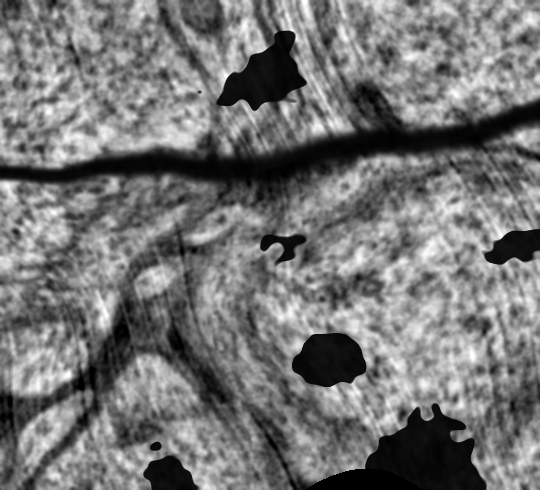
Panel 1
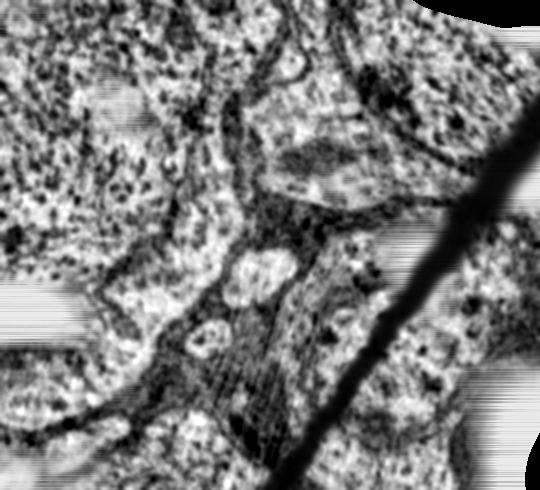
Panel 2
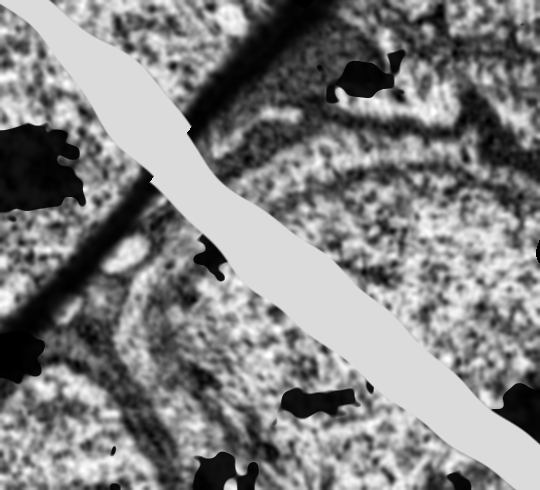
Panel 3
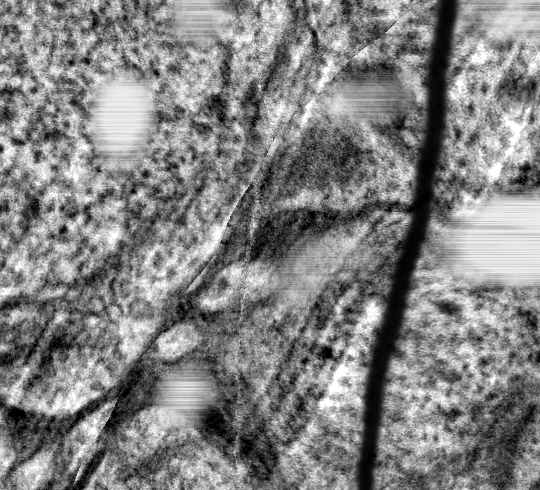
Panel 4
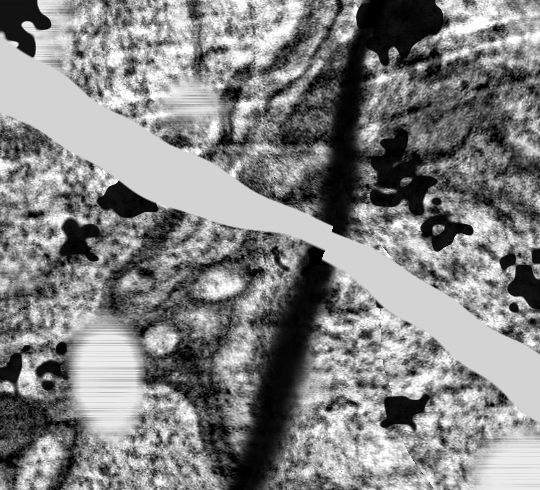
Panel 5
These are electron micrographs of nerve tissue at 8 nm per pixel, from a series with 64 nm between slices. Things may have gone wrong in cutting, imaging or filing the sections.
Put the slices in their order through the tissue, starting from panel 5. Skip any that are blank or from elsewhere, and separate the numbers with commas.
5, 3, 1, 4, 2

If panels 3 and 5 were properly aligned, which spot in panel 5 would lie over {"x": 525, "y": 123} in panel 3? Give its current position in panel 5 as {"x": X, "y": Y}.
{"x": 530, "y": 142}

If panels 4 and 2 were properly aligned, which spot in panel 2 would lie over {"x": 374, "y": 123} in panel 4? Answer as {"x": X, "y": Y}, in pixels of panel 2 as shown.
{"x": 389, "y": 121}

